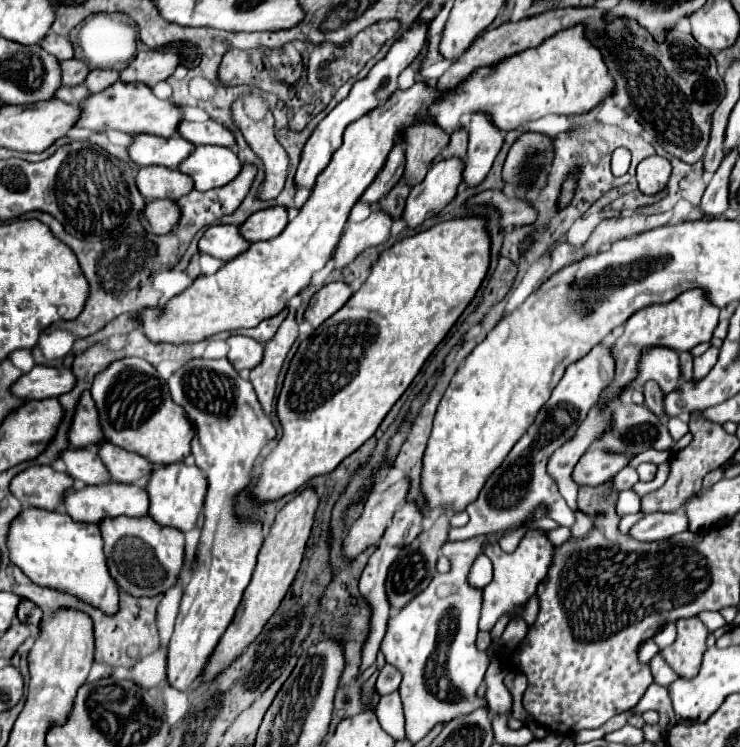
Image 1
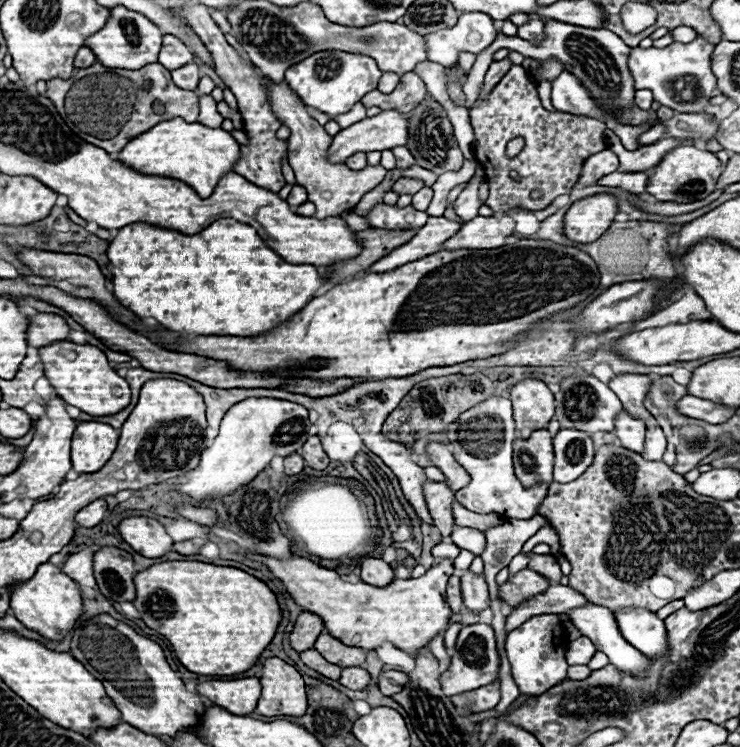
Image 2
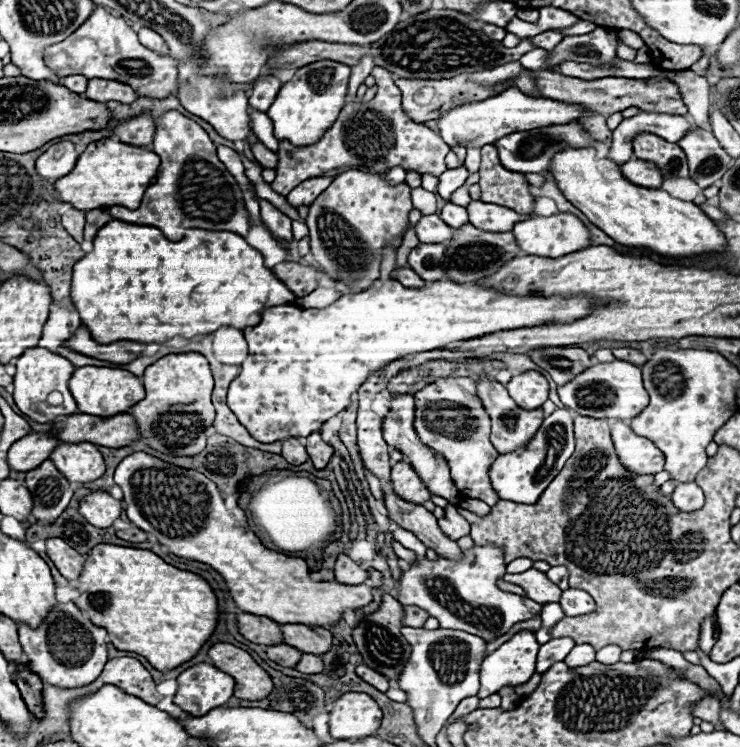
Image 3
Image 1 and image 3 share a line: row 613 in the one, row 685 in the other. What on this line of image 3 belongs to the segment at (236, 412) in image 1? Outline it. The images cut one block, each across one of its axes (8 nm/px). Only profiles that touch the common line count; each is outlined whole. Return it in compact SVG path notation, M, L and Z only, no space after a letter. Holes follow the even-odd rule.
M196 664L178 676L174 704L192 716L204 716L234 696L234 678L212 664Z

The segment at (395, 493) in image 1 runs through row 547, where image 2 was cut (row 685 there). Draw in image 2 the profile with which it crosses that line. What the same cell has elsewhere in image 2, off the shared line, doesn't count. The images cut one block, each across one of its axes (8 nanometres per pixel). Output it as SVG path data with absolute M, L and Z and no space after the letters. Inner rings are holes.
M344 668L342 670L342 678L340 684L350 688L350 690L366 690L366 686L370 684L370 674L364 668Z

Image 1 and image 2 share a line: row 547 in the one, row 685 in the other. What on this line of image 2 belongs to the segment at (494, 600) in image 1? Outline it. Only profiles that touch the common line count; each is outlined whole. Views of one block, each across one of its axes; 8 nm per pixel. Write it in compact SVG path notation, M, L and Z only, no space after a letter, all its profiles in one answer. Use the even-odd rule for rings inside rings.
M538 614L528 618L522 626L514 628L506 638L506 654L512 666L512 678L518 684L522 694L540 696L548 688L556 686L566 678L568 662L566 662L566 630L556 614ZM496 680L494 684L488 684L488 686L482 686L482 688L476 688L476 690L470 690L470 692L462 692L462 694L456 694L452 698L452 702L458 706L458 708L470 708L472 712L486 712L486 710L492 710L500 700L500 682Z

